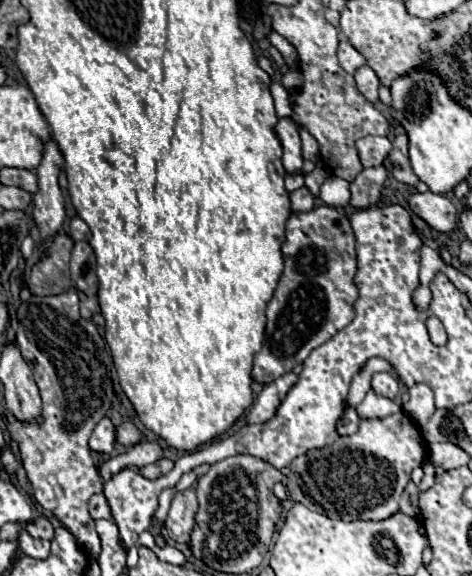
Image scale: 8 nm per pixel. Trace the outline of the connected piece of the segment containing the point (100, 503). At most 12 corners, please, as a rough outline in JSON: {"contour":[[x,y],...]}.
{"contour":[[104,494],[90,498],[90,516],[94,520],[112,516]]}

